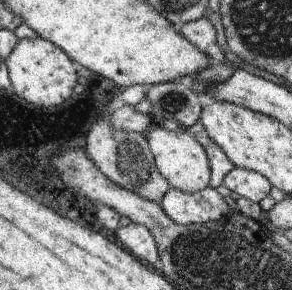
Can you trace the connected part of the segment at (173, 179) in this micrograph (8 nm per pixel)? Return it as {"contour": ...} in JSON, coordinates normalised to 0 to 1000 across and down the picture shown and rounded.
{"contour":[[[534,428],[500,459],[500,472],[531,548],[534,583],[575,621],[582,648],[668,666],[719,645],[716,545],[702,510],[675,490],[654,448]]]}

